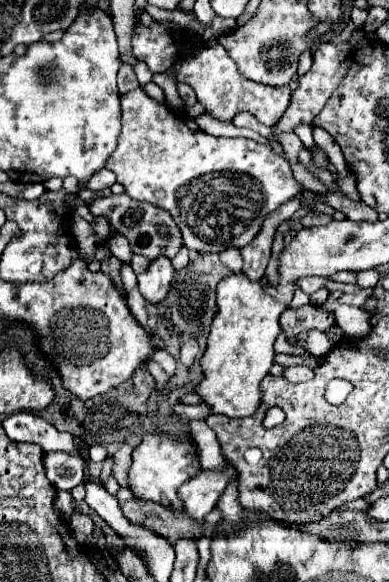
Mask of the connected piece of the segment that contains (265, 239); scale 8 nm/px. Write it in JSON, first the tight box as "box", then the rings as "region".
{"box":[240,200,302,280],"region":[[[290,200],[286,204],[282,204],[282,208],[274,210],[262,224],[260,234],[240,250],[242,258],[244,258],[244,266],[242,272],[248,276],[248,280],[260,280],[264,276],[264,270],[268,266],[270,260],[270,246],[276,234],[276,228],[280,226],[280,222],[288,220],[298,208],[302,206],[302,200]]]}

